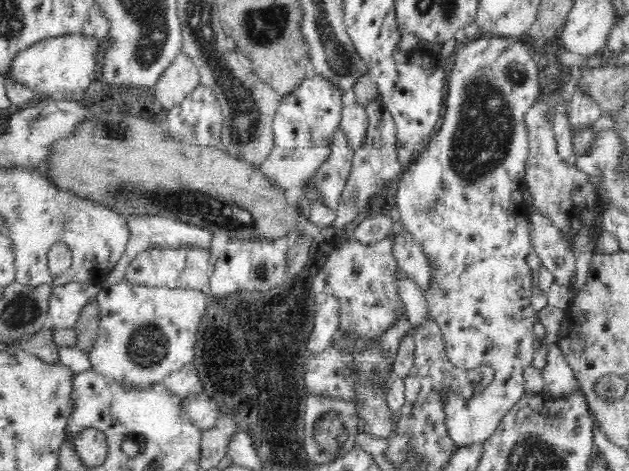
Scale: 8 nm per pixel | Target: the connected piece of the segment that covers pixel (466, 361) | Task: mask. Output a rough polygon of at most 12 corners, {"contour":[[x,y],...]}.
{"contour":[[522,38],[460,46],[441,128],[398,183],[429,263],[457,447],[526,393],[536,352]]}

